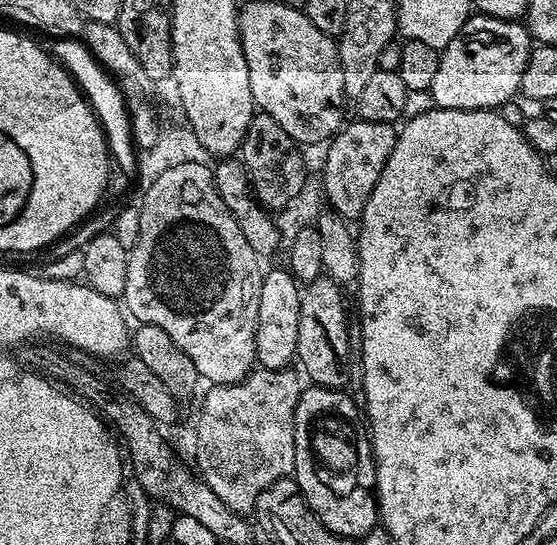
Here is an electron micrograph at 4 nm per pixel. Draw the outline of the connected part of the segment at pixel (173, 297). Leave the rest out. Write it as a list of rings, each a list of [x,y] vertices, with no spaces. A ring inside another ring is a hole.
[[[203,161],[173,165],[142,192],[143,201],[137,212],[139,236],[127,257],[129,277],[125,277],[122,302],[132,320],[165,329],[208,384],[239,383],[251,374],[257,363],[255,330],[265,267],[259,264],[261,257],[253,245],[245,241],[225,201],[221,201],[212,168],[207,165]]]

